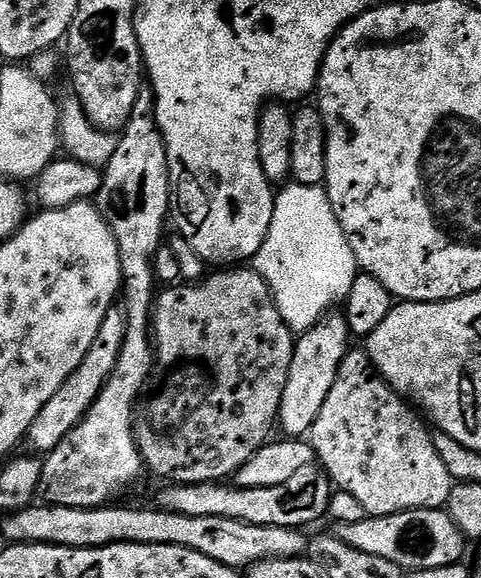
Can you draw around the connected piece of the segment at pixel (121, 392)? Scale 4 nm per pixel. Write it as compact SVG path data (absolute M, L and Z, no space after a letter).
M145 83L140 86L140 94L134 103L134 111L130 111L130 119L122 132L119 134L116 142L116 150L114 155L110 155L107 165L102 169L103 181L101 183L100 192L94 198L94 204L99 209L108 221L108 225L114 231L114 237L118 239L118 251L120 252L120 276L122 278L122 301L124 297L124 305L122 304L122 312L126 319L126 339L122 343L122 351L118 355L118 363L114 367L114 371L110 375L110 379L104 385L96 402L90 407L90 411L85 415L78 427L74 427L74 431L70 431L70 435L66 435L66 439L62 439L62 443L58 447L52 449L51 453L43 458L44 470L42 471L42 479L40 480L40 488L47 504L49 505L65 505L66 507L82 507L83 509L97 509L100 505L106 505L117 500L116 497L123 489L128 489L140 477L140 472L145 472L146 466L144 460L140 457L140 449L136 446L136 431L134 428L134 410L137 408L138 402L141 400L142 394L145 392L146 386L149 384L150 378L154 373L154 342L150 336L150 322L152 319L152 307L158 296L158 278L153 269L153 261L156 258L156 252L162 246L164 237L164 224L169 224L170 221L170 202L172 199L172 183L168 180L168 156L166 155L166 143L162 131L156 122L156 96L152 90L151 84Z

